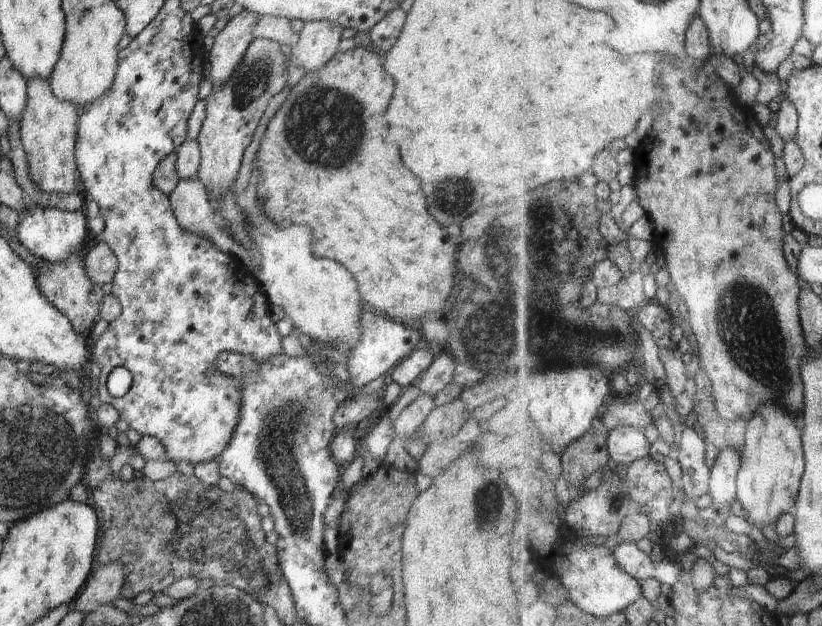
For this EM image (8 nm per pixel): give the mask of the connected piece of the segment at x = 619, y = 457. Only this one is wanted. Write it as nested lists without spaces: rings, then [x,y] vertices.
[[[626,425],[611,431],[609,449],[613,464],[629,466],[651,455],[650,441],[643,428]]]

